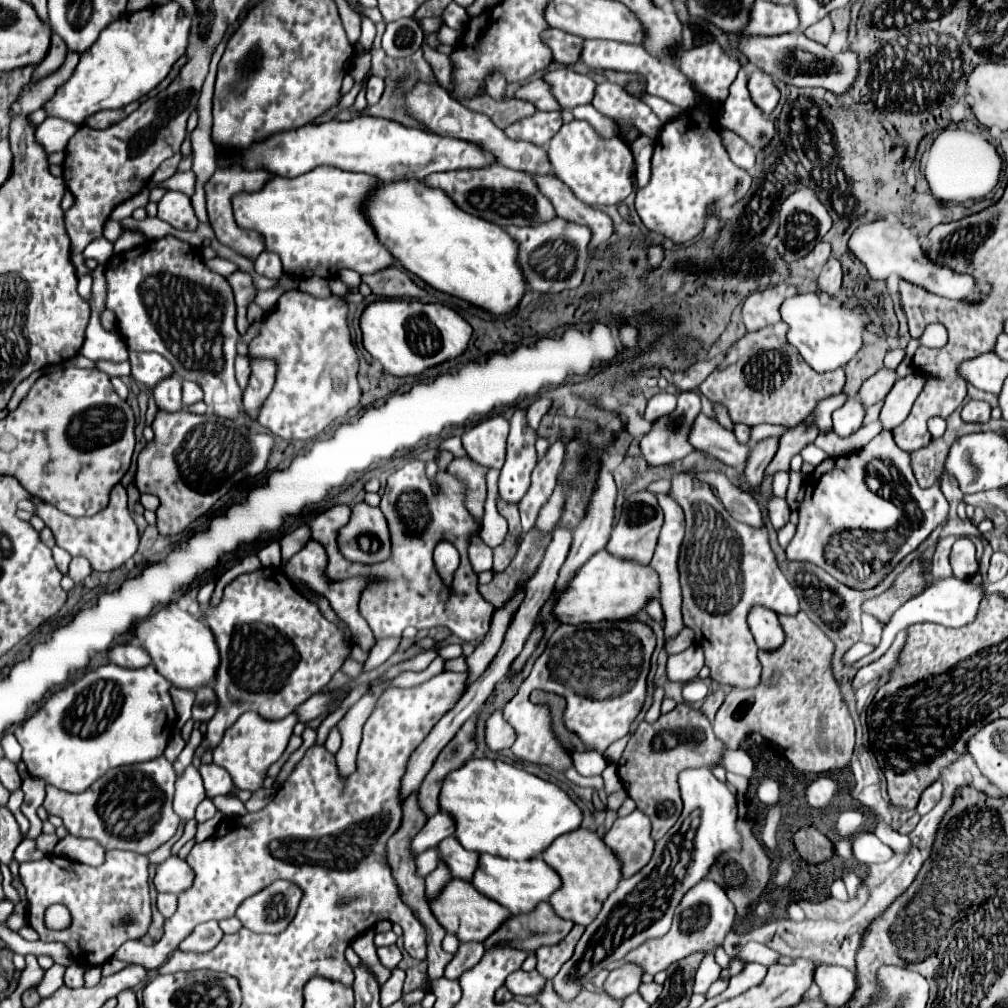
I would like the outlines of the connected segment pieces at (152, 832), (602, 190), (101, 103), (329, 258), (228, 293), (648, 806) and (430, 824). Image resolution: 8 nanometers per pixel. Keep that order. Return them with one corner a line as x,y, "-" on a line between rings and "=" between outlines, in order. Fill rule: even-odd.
166,757
154,761
110,769
84,793
68,793
52,785
46,787
44,809
58,815
74,837
94,839
106,851
124,849
134,853
150,853
164,845
178,827
178,815
172,809
176,773
=
574,119
572,123
562,125
562,129
550,139
548,157
554,167
554,175
588,205
618,205
634,189
634,157
630,147
622,143
620,135
616,135
614,139
602,139
586,121
=
168,1
166,5
150,5
110,23
98,37
98,43
80,55
74,75
44,105
48,115
82,125
96,111
120,109
152,91
186,53
190,17
180,17
180,11
182,7
178,3
=
316,167
314,171
294,179
272,177
260,191
256,193
244,191
232,197
234,219
244,229
258,231
264,237
264,251
276,253
282,259
284,273
294,275
298,279
304,277
330,279
336,275
338,269
352,269
358,271
360,275
376,273
394,261
392,253
386,251
386,247
376,239
374,229
366,223
362,215
362,203
368,197
368,191
372,191
376,185
378,185
376,177
370,177
366,173
340,171
336,167
=
166,235
158,241
146,241
146,243
140,243
138,247
130,249
130,251
124,251
124,253
118,253
114,255
108,265
106,265
106,309
114,311
116,315
116,329
120,333
120,337
124,339
126,347
130,351
154,351
154,353
160,353
164,359
168,359
174,367
174,373
180,377
180,379
192,379
196,385
200,385
200,389
204,391
204,403
218,415
218,417
228,417
232,419
234,415
238,415
240,411
240,401
242,401
242,391
236,383
236,377
234,377
234,357
236,357
236,343
238,343
238,331
236,331
236,323
234,323
234,317
236,317
236,303
234,303
234,293
232,293
232,287
228,285
226,277
218,275
218,273
212,273
204,261
202,261
202,253
200,249
172,237
172,235
=
678,703
670,713
660,715
654,723
640,723
636,727
618,761
618,777
626,793
636,801
636,807
650,817
654,841
662,839
682,813
678,773
686,767
718,765
724,747
726,745
712,733
710,721
688,703
=
436,813
426,821
422,831
414,835
414,841
410,845
410,851
414,851
414,857
418,857
426,849
438,847
438,843
454,833
454,821
446,813

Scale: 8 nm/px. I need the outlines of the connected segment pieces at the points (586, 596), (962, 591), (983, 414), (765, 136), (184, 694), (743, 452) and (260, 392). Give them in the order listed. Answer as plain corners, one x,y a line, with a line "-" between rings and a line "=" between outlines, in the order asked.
598,551
588,559
588,563
584,563
574,573
570,583
566,583
562,591
558,591
552,611
560,623
568,625
616,621
634,617
656,593
658,593
658,575
650,567
618,559
608,551
=
948,577
948,579
942,579
938,583
934,583
930,589
926,589
924,593
920,593
918,597
906,601
892,617
890,621
884,625
884,633
882,633
882,641
880,645
876,647
876,651
870,655
870,657
862,658
862,661
858,661
856,667
859,669
862,666
868,664
868,661
872,659
878,659
880,655
884,655
884,651
892,645
894,641
894,635
914,623
920,623
920,621
932,621
932,623
940,623
951,628
959,628
967,625
976,619
976,613
978,613
978,605
982,601
986,593
986,587
984,585
974,585
974,583
968,583
968,581
960,581
956,577
=
970,401
962,409
962,419
968,423
986,423
990,419
990,403
986,401
=
740,69
736,81
730,87
728,99
724,101
722,111
718,113
718,121
740,137
744,137
756,151
760,151
772,141
772,137
776,135
776,127
758,107
754,107
746,89
746,81
748,75
744,69
=
172,687
170,695
174,699
174,709
176,709
176,728
181,729
183,725
192,717
192,707
194,704
194,693
186,689
=
702,413
694,423
694,429
690,433
690,443
694,445
694,449
704,451
722,461
724,465
736,469
744,469
746,459
750,455
750,443
738,443
738,439
730,429
722,427
718,421
=
256,357
252,361
252,365
250,365
250,369
252,369
252,375
250,375
250,383
248,383
246,391
244,391
244,411
252,419
256,419
262,401
272,391
278,367
276,367
276,363
272,359

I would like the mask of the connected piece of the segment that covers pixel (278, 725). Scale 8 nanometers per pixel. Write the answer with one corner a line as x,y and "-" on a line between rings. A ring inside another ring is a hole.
252,711
244,713
232,727
228,727
228,733
218,743
214,751
214,763
224,767
232,775
232,781
238,789
256,791
262,787
268,767
276,763
286,750
296,723
298,723
296,715
288,715
280,721
266,721

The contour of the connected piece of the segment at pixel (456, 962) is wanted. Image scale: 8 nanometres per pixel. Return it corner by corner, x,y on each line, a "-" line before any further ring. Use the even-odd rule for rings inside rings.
460,943
458,951
454,953
452,961
446,965
446,977
448,979
458,979
464,971
472,969
484,955
484,945
482,943

